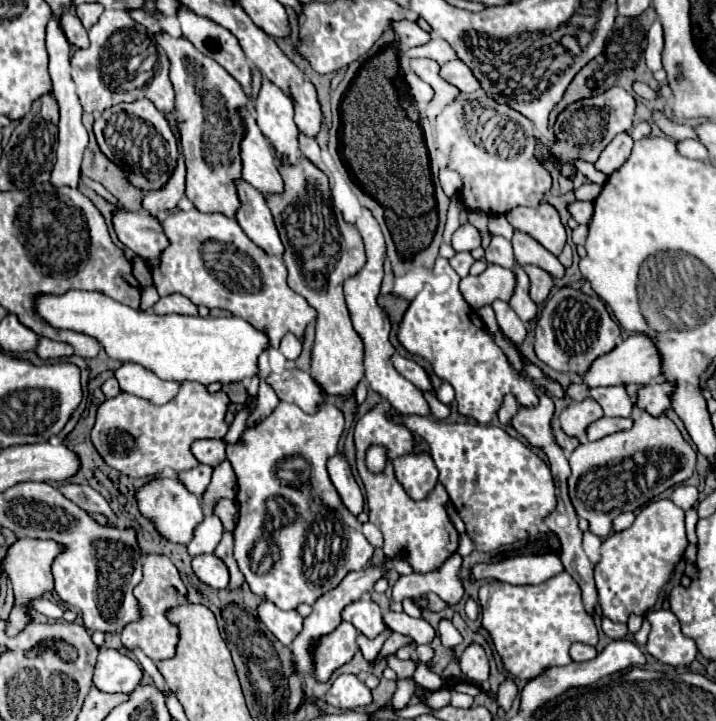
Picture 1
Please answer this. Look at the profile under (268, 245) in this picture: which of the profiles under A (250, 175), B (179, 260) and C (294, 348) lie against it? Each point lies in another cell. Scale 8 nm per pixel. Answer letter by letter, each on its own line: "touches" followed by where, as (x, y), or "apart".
A: touches (253, 187)
B: touches (253, 241)
C: apart

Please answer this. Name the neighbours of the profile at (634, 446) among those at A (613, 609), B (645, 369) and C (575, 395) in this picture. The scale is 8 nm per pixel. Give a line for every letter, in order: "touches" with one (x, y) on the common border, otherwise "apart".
A: touches (643, 506)
B: apart
C: apart

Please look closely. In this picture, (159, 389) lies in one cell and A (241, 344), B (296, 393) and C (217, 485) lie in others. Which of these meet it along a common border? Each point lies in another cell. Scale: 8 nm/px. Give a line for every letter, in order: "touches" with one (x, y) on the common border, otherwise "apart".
A: touches (151, 371)
B: apart
C: apart

